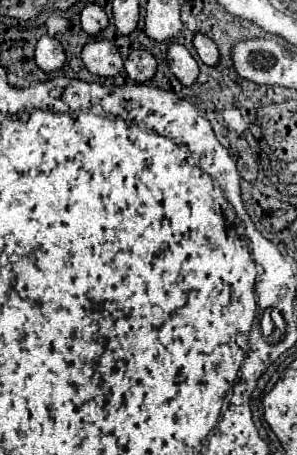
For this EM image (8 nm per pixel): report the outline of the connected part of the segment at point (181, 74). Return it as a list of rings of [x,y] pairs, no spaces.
[[[171,43],[167,49],[167,63],[173,71],[173,75],[183,83],[183,85],[193,85],[199,73],[197,61],[191,57],[191,53],[179,45],[179,43]]]

